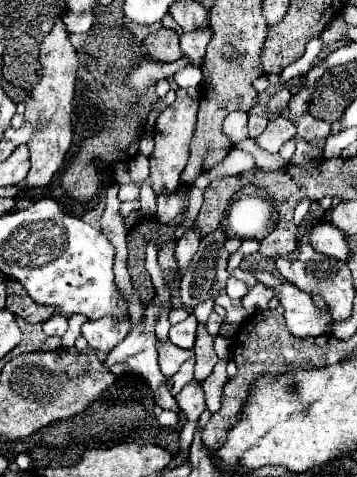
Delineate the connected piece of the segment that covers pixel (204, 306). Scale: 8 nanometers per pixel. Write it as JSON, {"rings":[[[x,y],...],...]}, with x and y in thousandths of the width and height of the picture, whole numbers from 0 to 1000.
{"rings":[[[577,629],[577,633],[566,633],[566,637],[555,637],[549,646],[543,646],[543,662],[555,667],[555,675],[560,679],[571,679],[577,671],[583,671],[583,658],[599,650],[599,629]]]}

